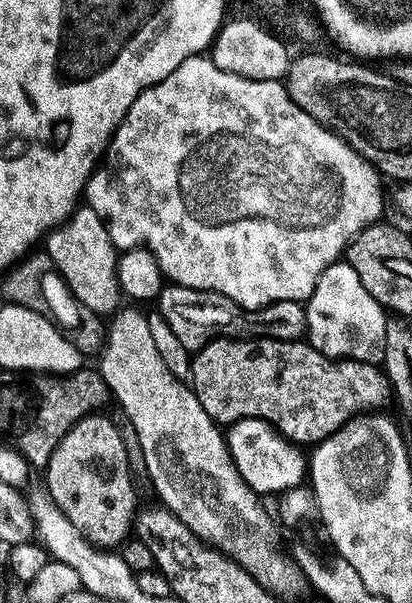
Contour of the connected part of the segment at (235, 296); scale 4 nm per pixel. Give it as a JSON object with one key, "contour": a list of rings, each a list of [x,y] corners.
{"contour":[[[195,56],[184,60],[184,64],[180,64],[180,68],[172,72],[172,76],[164,76],[164,80],[140,92],[140,96],[132,100],[132,108],[128,108],[124,120],[120,120],[116,132],[110,137],[100,162],[101,165],[86,182],[84,202],[106,225],[114,247],[119,251],[139,248],[149,250],[163,275],[171,283],[223,294],[235,307],[243,306],[246,310],[258,312],[276,301],[305,303],[316,288],[316,280],[320,280],[322,273],[345,255],[347,246],[358,233],[383,217],[384,178],[367,158],[362,158],[339,134],[323,126],[304,108],[290,101],[290,94],[281,81],[248,80],[244,76],[224,72],[216,68],[213,57],[210,56]]]}

